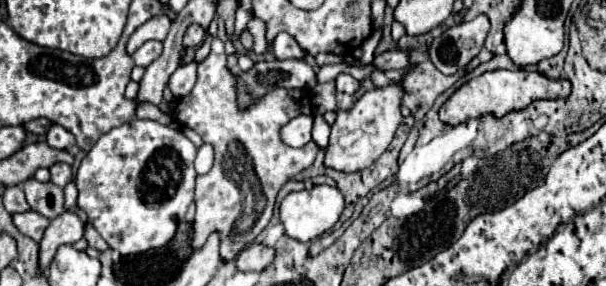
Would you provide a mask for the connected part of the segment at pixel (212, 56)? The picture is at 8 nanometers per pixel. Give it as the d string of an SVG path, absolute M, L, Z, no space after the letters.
M220 38L212 40L212 50L210 54L198 62L198 78L192 88L192 92L184 98L178 100L176 104L176 120L182 126L192 128L204 142L210 142L216 150L216 162L212 170L206 176L196 178L196 192L194 192L194 204L196 204L196 218L192 222L194 228L194 238L192 238L192 248L200 250L208 236L212 232L220 234L220 258L224 262L234 260L252 240L268 226L274 210L274 200L278 190L292 180L298 172L306 170L314 162L319 151L318 146L311 140L301 148L286 146L280 138L280 128L288 124L294 116L300 114L300 100L296 98L294 90L284 90L276 88L268 92L264 98L258 102L250 104L248 110L238 106L238 78L228 70L226 66L226 52L224 52L224 42Z

